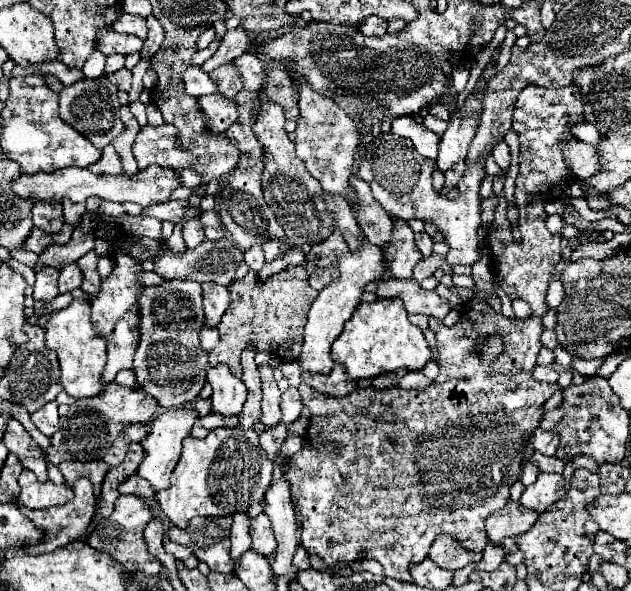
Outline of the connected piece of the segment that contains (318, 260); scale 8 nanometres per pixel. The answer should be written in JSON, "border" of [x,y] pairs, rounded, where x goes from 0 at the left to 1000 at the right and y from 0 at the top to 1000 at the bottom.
{"border":[[[529,393],[513,409],[494,416],[493,425],[485,431],[485,440],[493,442],[506,453],[521,450],[531,440],[539,443],[536,447],[536,457],[539,457],[536,474],[520,481],[513,491],[507,491],[501,508],[491,518],[488,545],[482,552],[482,582],[479,582],[479,596],[472,602],[472,616],[475,616],[479,626],[488,626],[494,633],[520,636],[526,629],[526,619],[529,619],[529,613],[523,606],[523,585],[539,569],[539,562],[545,555],[545,545],[555,541],[561,521],[571,514],[571,501],[577,494],[577,481],[605,470],[605,464],[609,464],[609,447],[605,447],[609,437],[605,437],[602,420],[586,413],[586,409],[574,413],[567,426],[555,430],[542,396]]]}

